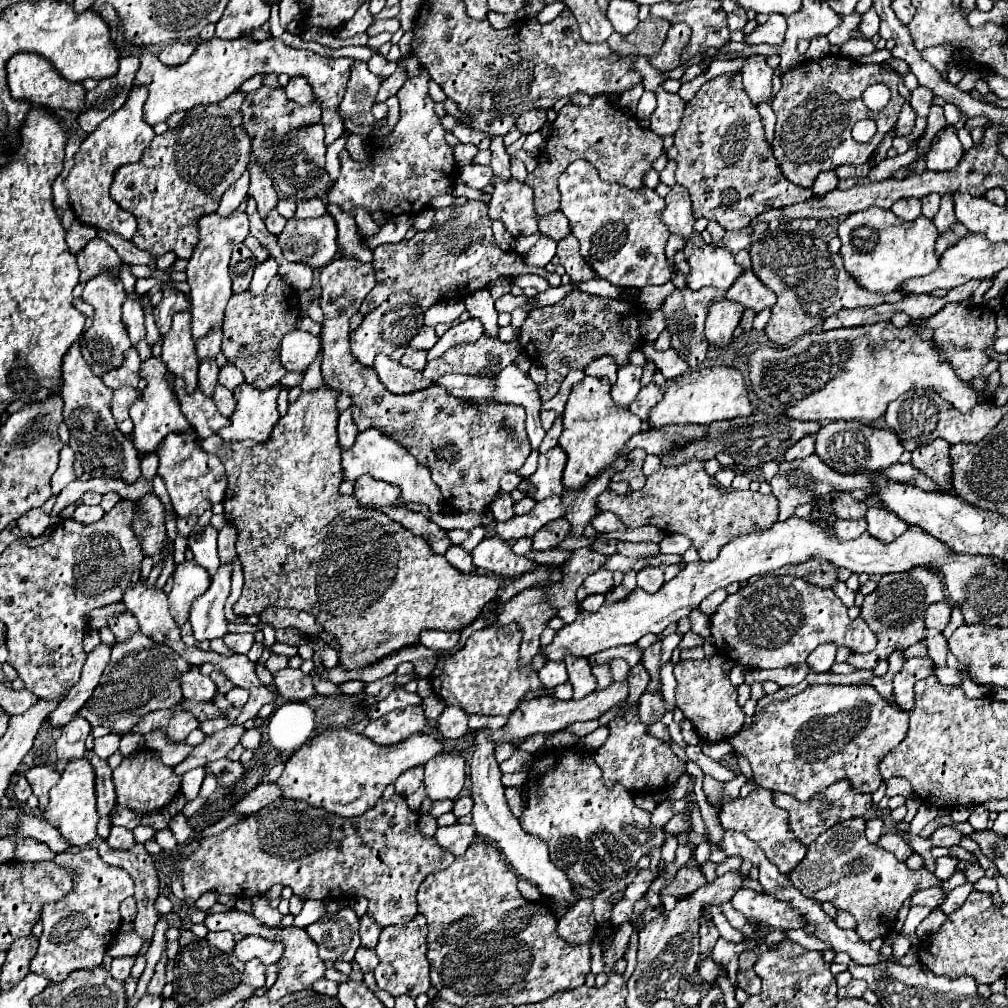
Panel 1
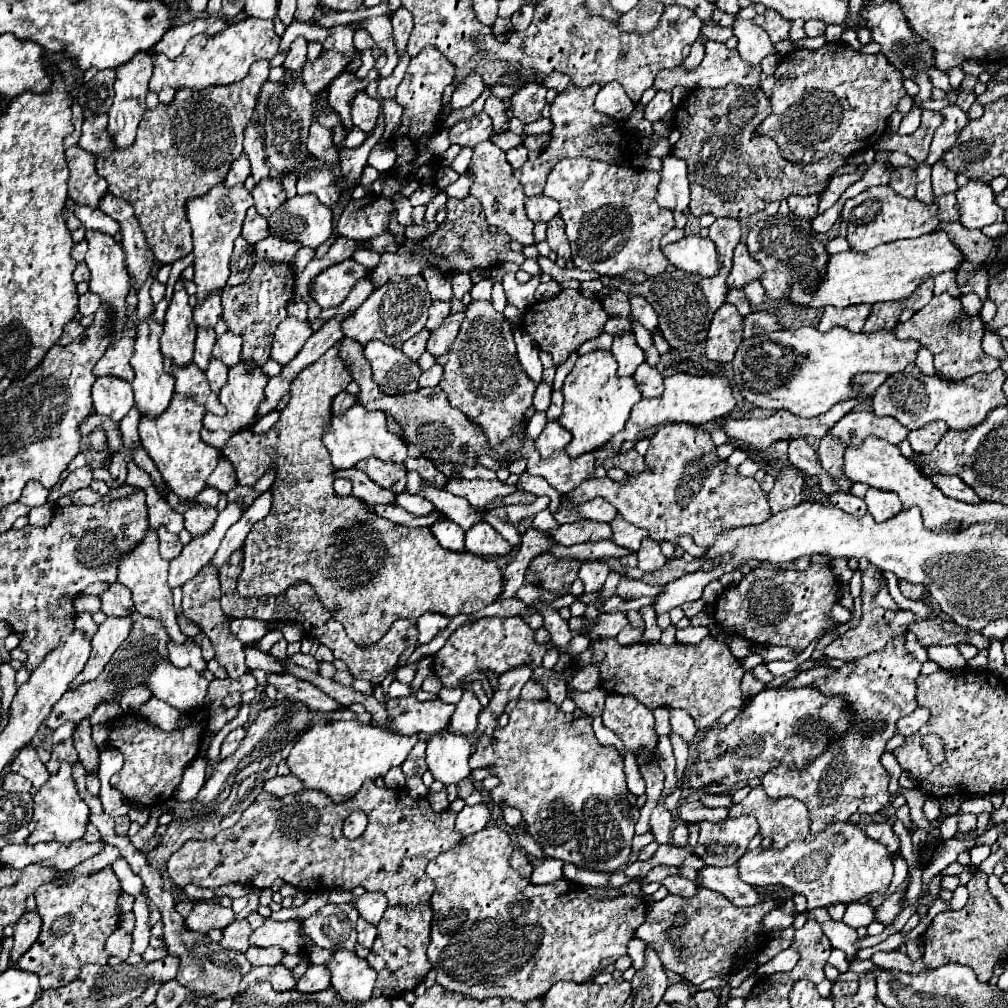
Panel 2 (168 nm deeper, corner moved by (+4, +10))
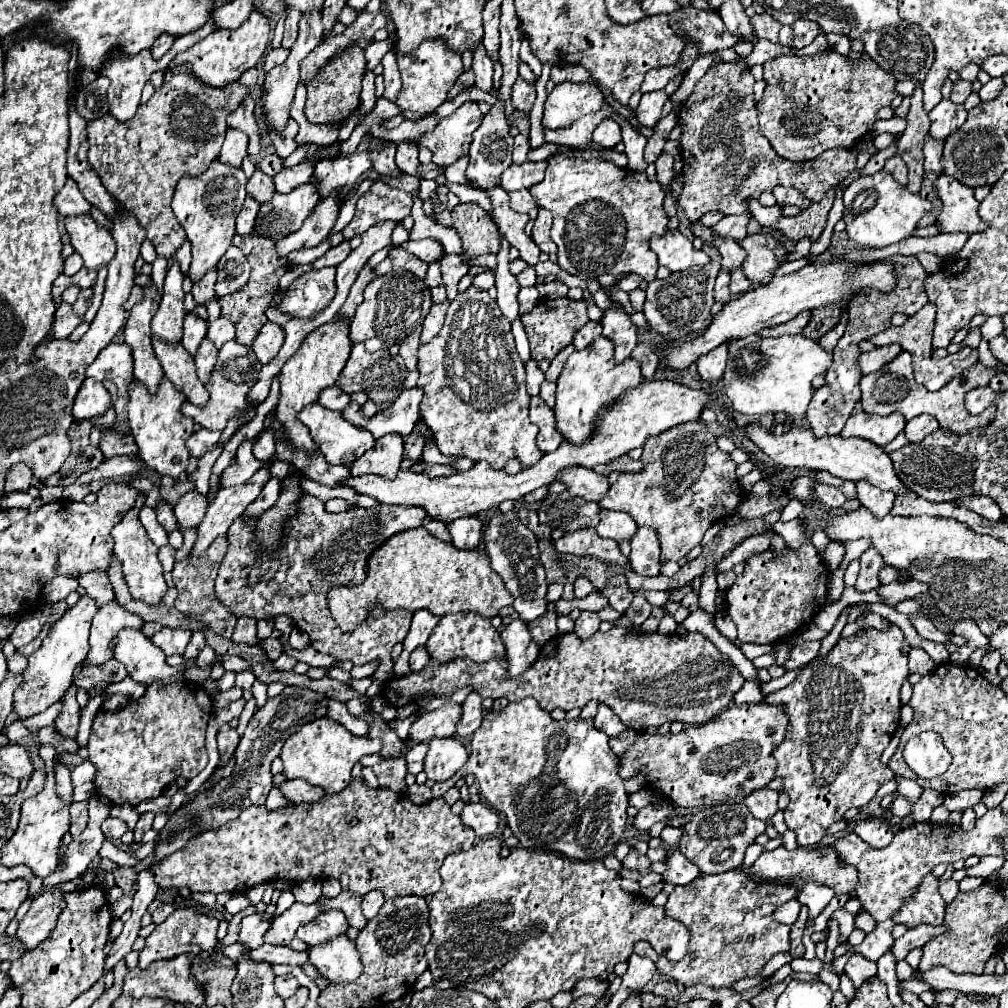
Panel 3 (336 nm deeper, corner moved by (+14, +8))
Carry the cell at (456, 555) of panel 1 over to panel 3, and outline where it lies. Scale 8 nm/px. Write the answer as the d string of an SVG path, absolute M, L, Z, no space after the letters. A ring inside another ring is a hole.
M426 518L424 520L424 528L432 534L432 536L436 536L436 538L440 538L440 540L444 540L444 542L450 542L450 532L448 532L448 528L446 528L446 524L444 522L438 522L438 520L434 520L434 518Z

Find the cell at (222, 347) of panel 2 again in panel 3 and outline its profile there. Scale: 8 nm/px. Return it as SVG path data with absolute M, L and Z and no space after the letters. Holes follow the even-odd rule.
M218 318L208 328L208 338L216 344L216 348L220 348L224 342L232 340L234 336L236 336L234 334L234 324L230 320L226 320L226 318Z

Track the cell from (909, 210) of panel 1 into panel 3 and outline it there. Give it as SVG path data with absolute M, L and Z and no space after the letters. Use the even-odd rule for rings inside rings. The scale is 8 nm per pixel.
M892 156L892 158L888 158L884 170L888 170L888 172L890 172L902 186L906 186L906 182L908 182L906 174L908 174L908 170L906 170L906 164L904 164L904 160L902 160L900 156Z

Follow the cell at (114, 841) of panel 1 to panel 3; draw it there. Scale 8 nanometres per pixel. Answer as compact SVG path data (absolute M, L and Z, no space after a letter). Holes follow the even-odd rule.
M106 818L104 824L102 824L102 832L108 840L112 838L120 838L124 832L128 832L128 824L124 820L118 820L118 818Z

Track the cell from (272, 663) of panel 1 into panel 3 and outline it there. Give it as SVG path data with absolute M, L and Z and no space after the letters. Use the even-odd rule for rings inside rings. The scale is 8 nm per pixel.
M269 637L266 640L260 641L259 645L266 651L266 656L268 656L270 660L278 660L278 658L280 658L280 654L282 654L282 644L280 644L278 638Z

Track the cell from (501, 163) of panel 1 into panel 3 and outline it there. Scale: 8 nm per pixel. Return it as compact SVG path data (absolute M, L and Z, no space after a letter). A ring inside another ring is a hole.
M478 44L478 48L474 50L472 70L476 74L476 86L486 90L486 92L490 92L490 88L492 88L492 74L494 74L494 62L486 54L484 44Z

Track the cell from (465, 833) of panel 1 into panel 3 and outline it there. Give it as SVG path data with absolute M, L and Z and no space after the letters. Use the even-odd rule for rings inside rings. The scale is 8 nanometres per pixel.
M478 802L478 804L466 804L462 810L462 822L470 828L474 828L478 838L488 838L498 830L500 816L490 806Z

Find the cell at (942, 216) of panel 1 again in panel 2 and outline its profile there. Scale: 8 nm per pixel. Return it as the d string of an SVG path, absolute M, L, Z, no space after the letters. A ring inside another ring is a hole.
M936 162L932 166L932 190L934 196L940 198L944 194L954 194L956 192L956 174L952 170L948 170L942 162Z

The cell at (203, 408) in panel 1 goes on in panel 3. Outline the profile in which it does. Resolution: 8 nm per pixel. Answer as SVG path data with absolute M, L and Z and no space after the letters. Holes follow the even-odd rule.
M152 340L152 346L156 358L164 368L166 378L178 390L182 390L192 404L204 406L208 402L208 390L196 376L194 358L190 356L190 352L186 352L186 348L182 348L180 342L174 344L174 348L170 348L170 344L162 344L162 340Z

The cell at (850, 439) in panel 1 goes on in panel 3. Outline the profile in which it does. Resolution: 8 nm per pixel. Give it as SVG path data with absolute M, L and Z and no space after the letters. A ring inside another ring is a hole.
M858 412L852 414L842 430L844 438L858 436L864 440L874 442L876 446L884 448L888 442L896 438L898 432L902 432L906 426L906 418L902 418L898 412L892 412L888 416L878 416L878 414L868 414L868 412Z

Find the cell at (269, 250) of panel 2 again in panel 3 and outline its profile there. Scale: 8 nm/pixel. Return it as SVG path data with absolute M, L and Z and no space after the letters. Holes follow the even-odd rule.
M326 196L326 200L320 198L318 208L314 208L314 212L310 212L310 216L306 218L306 224L298 232L276 242L278 254L288 256L292 250L314 248L320 242L324 242L332 234L332 228L338 220L342 204L344 204L344 200L330 200L330 196Z

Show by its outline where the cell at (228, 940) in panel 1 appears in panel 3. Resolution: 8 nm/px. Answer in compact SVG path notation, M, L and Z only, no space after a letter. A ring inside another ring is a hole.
M252 914L252 916L244 916L242 924L240 924L240 944L246 944L250 948L258 948L264 944L262 936L266 930L270 930L272 920L262 920L260 914Z

